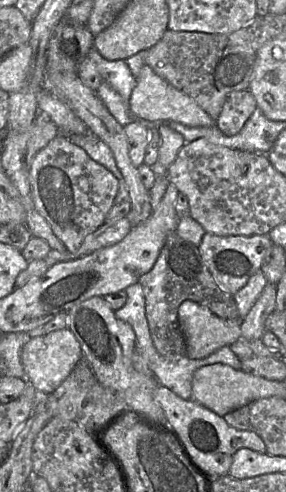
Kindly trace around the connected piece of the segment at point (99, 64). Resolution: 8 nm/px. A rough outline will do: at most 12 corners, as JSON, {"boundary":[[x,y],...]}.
{"boundary":[[94,47],[88,56],[102,81],[123,90],[128,113],[136,79],[126,61],[108,61]]}

